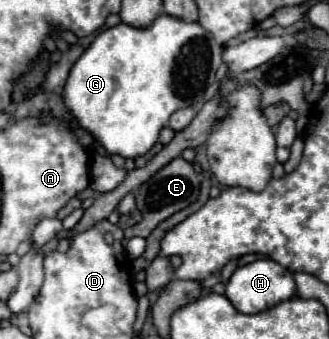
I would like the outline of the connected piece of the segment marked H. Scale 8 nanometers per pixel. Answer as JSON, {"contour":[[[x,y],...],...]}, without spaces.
{"contour":[[[270,258],[256,260],[256,262],[250,262],[246,266],[236,268],[226,284],[228,300],[232,302],[232,306],[238,312],[244,312],[244,314],[264,312],[264,308],[272,308],[272,306],[280,304],[280,300],[290,300],[290,298],[294,298],[294,294],[296,294],[294,274]]]}

